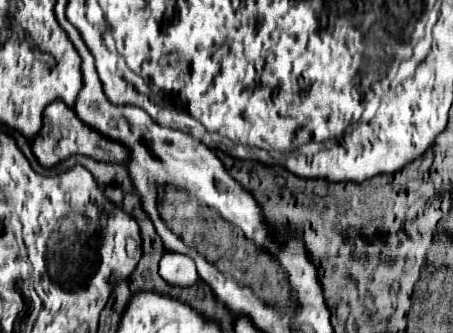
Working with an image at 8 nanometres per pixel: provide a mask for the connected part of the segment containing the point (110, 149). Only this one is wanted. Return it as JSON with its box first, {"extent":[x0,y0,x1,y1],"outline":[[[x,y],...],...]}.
{"extent":[30,99,128,169],"outline":[[[56,99],[52,103],[46,105],[44,109],[44,125],[38,131],[38,137],[34,137],[30,141],[32,153],[38,159],[38,163],[46,169],[58,165],[60,161],[64,161],[70,155],[86,155],[94,161],[102,161],[102,163],[124,163],[128,159],[128,149],[116,141],[110,141],[108,137],[92,131],[90,127],[82,125],[76,117],[76,113],[64,105],[64,101]]]}

